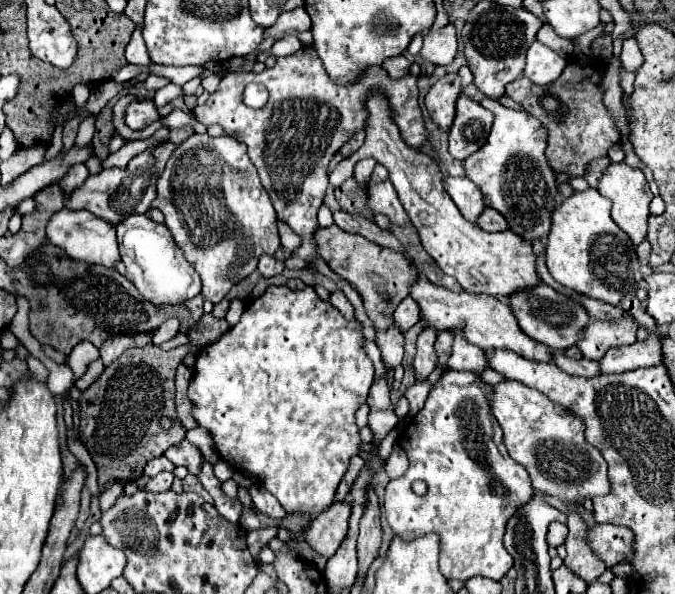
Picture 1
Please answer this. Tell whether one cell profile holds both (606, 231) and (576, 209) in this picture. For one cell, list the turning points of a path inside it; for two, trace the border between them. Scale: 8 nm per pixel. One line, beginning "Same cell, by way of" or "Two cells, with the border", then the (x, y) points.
Same cell, by way of (595, 215)

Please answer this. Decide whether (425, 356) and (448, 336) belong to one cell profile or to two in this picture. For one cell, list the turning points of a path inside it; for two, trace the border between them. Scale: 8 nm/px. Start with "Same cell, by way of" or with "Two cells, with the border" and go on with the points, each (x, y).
Two cells, with the border (438, 332), (438, 336), (434, 345), (436, 353), (438, 354), (438, 366)

